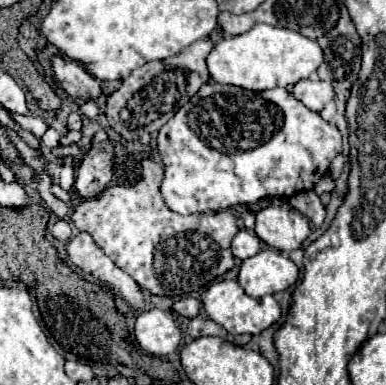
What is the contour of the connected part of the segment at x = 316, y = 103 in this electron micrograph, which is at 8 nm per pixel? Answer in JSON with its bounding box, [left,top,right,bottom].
[293,79,335,111]

